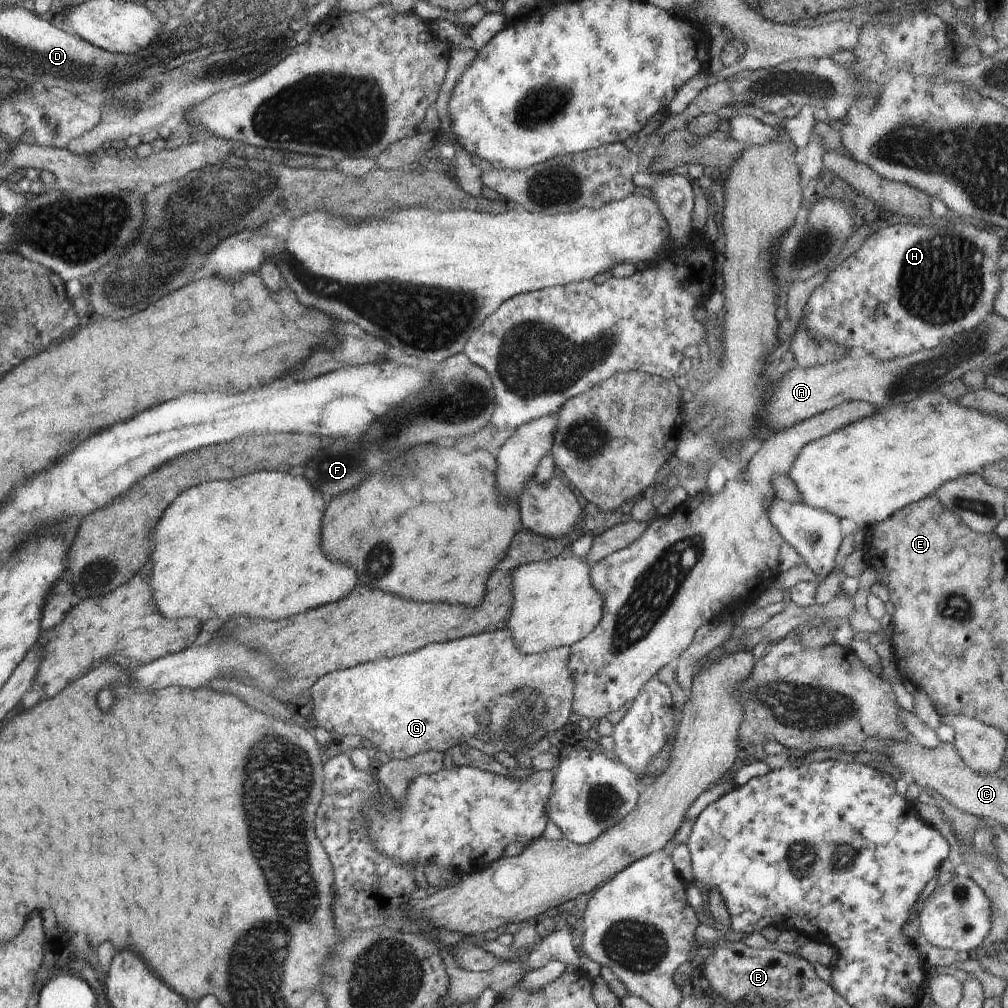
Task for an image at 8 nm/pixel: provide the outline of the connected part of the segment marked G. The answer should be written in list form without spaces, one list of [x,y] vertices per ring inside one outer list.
[[[508,629],[430,643],[411,653],[379,658],[349,669],[332,671],[319,678],[311,688],[310,698],[314,708],[308,719],[313,715],[316,727],[326,728],[338,736],[360,734],[367,746],[380,749],[391,759],[410,758],[429,750],[444,753],[460,743],[466,743],[487,755],[506,751],[514,756],[516,752],[527,749],[534,752],[537,743],[548,732],[560,730],[572,714],[574,683],[567,665],[569,654],[570,647],[533,655],[522,654],[514,646]]]

